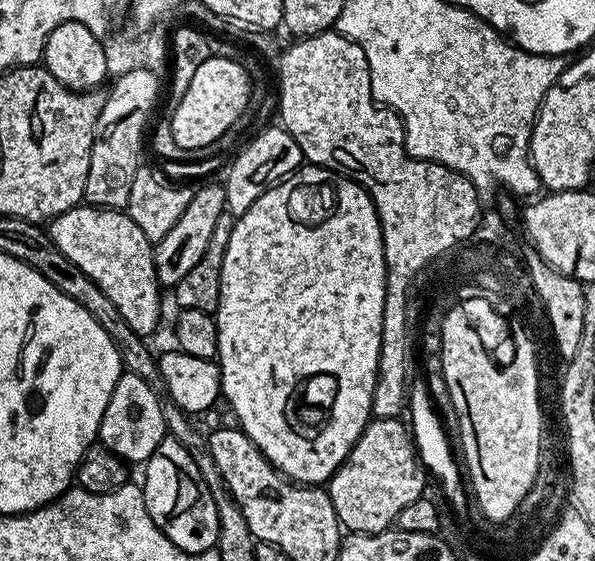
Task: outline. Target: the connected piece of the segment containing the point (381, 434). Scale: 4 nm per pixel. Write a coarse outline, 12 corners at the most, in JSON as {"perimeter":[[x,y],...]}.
{"perimeter":[[373,418],[326,491],[349,533],[425,495],[409,425]]}

